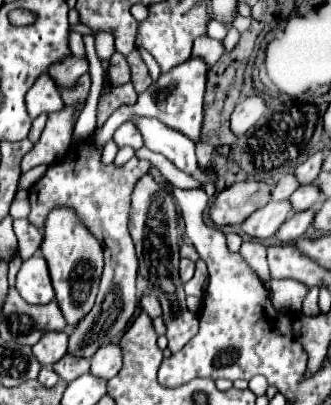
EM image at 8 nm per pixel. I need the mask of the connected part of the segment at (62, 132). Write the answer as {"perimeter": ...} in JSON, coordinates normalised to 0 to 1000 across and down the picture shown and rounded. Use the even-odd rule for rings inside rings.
{"perimeter":[[[239,257],[196,262],[184,277],[142,286],[142,311],[124,331],[124,346],[100,360],[94,375],[69,385],[63,425],[106,415],[118,405],[160,405],[202,375],[221,341],[221,286],[239,272]]]}

